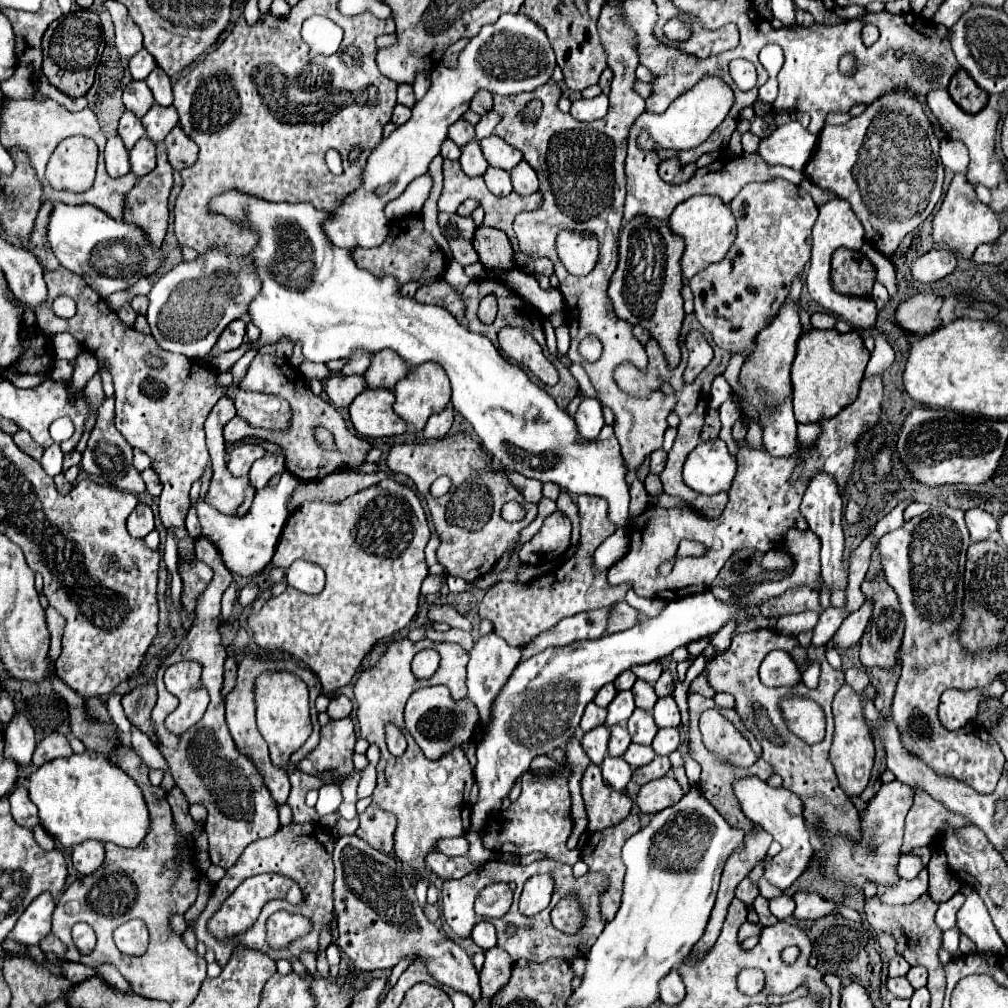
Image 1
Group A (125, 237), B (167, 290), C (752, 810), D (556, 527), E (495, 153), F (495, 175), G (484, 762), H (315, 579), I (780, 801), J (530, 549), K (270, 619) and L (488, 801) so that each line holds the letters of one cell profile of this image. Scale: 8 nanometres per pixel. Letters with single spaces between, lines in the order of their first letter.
A
B
C I
D J
E
F
G L
H
K

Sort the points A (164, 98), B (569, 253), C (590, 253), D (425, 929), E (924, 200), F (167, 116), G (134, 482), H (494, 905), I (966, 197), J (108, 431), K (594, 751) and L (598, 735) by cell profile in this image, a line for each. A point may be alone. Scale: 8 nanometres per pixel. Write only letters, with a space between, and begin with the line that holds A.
A
B C
D
E
F
G J
H
I
K L

